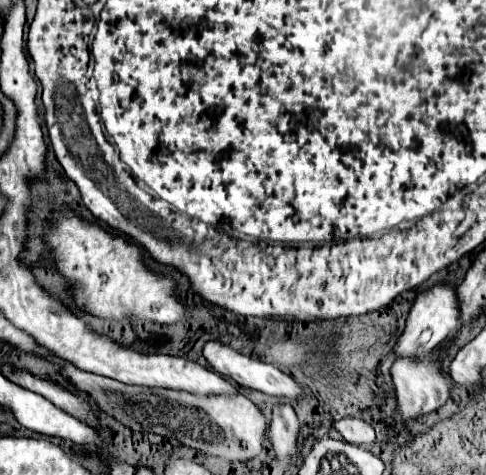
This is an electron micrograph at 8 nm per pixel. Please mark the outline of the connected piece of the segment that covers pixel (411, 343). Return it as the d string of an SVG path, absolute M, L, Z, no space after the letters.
M437 285L431 287L429 291L421 293L409 315L407 315L407 323L403 333L399 335L395 347L393 347L393 355L395 359L413 359L413 361L423 361L431 355L431 351L441 345L445 341L447 335L451 335L451 331L455 331L459 327L459 311L457 311L457 297L455 297L455 289L449 285Z

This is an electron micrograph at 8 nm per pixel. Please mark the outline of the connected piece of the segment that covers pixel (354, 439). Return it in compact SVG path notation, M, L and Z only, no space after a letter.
M341 419L335 423L335 429L345 437L347 443L353 443L353 445L363 445L363 447L369 447L375 443L375 431L369 423L361 421L361 419Z

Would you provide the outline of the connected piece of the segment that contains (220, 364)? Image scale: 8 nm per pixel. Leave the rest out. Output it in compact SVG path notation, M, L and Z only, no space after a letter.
M209 341L205 347L203 347L203 355L205 359L209 361L211 369L217 371L219 375L223 377L229 377L233 379L237 385L241 387L247 387L247 389L255 389L255 391L261 391L265 395L271 395L271 397L279 397L279 399L293 399L293 397L305 397L307 393L303 391L303 387L293 379L289 377L287 373L279 371L277 367L273 365L267 365L263 361L257 361L257 359L251 359L243 353L237 353L235 349L219 343L219 341Z

